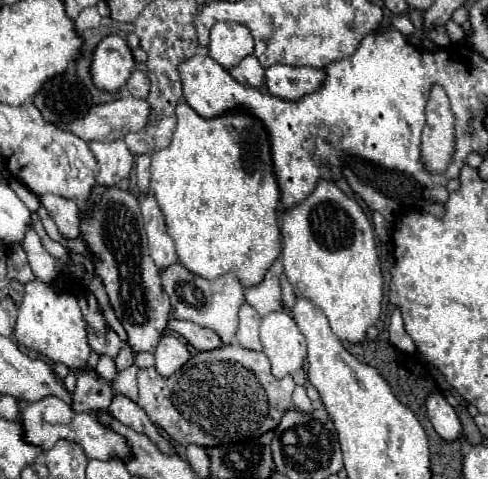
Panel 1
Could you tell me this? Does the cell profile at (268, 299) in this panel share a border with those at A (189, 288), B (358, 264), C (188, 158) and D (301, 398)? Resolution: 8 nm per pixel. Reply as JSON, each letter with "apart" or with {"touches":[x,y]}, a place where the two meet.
{"A":{"touches":[243,294]},"B":{"touches":[282,264]},"C":{"touches":[264,274]},"D":"apart"}

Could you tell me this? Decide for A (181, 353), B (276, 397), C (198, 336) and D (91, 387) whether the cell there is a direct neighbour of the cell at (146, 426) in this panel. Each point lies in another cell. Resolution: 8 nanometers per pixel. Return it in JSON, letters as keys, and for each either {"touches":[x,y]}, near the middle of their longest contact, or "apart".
{"A":"apart","B":{"touches":[152,422]},"C":"apart","D":{"touches":[110,401]}}

